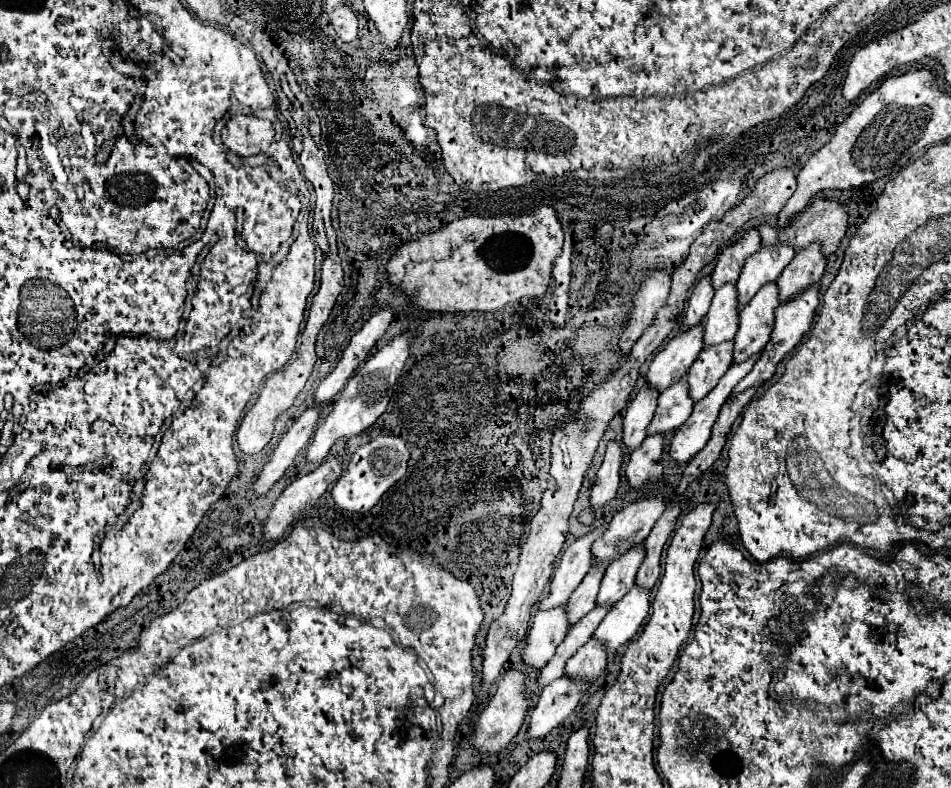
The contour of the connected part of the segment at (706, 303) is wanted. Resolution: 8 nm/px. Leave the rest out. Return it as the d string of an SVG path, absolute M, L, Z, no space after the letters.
M705 276L703 280L699 280L699 282L695 284L693 294L691 294L691 298L689 298L689 304L687 304L685 320L683 320L683 324L681 324L681 332L697 326L697 324L705 318L705 314L707 314L707 310L709 310L709 306L711 306L713 294L715 294L715 290L711 288L711 278L709 278L709 276Z

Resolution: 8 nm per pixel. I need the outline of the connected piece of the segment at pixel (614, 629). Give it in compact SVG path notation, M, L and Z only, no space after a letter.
M633 586L629 596L625 596L625 600L619 600L615 608L603 618L603 622L593 632L593 638L599 640L607 652L617 650L621 644L629 642L637 634L647 612L649 592Z

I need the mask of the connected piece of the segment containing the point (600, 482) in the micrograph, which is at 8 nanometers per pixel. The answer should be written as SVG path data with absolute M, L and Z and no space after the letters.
M611 442L607 446L603 464L597 470L595 482L589 490L589 502L593 510L603 508L615 498L617 488L619 488L619 468L621 468L621 444Z

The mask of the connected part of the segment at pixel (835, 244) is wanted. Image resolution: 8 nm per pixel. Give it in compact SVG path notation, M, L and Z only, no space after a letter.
M817 198L817 200L811 204L811 208L803 210L801 214L797 214L797 216L791 220L789 226L779 228L779 226L771 226L771 224L761 224L757 230L759 230L759 234L761 234L761 244L765 244L765 246L789 244L789 246L793 246L795 250L801 250L801 248L807 248L807 246L813 244L813 242L819 242L819 244L821 244L821 254L823 254L823 256L829 256L829 254L833 254L833 252L839 248L839 242L841 242L841 238L843 238L845 232L847 232L847 210L845 210L839 202Z

